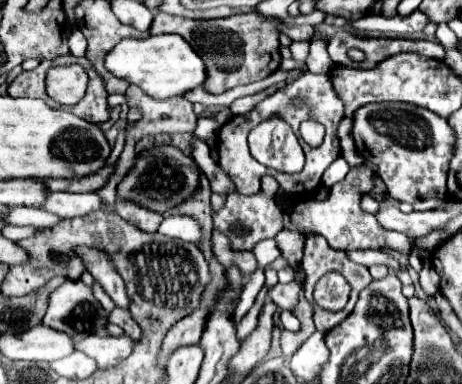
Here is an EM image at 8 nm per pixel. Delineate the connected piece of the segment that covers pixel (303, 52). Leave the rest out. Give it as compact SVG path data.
M294 40L294 42L290 44L289 49L294 60L305 60L309 53L309 45L307 41L297 42Z

